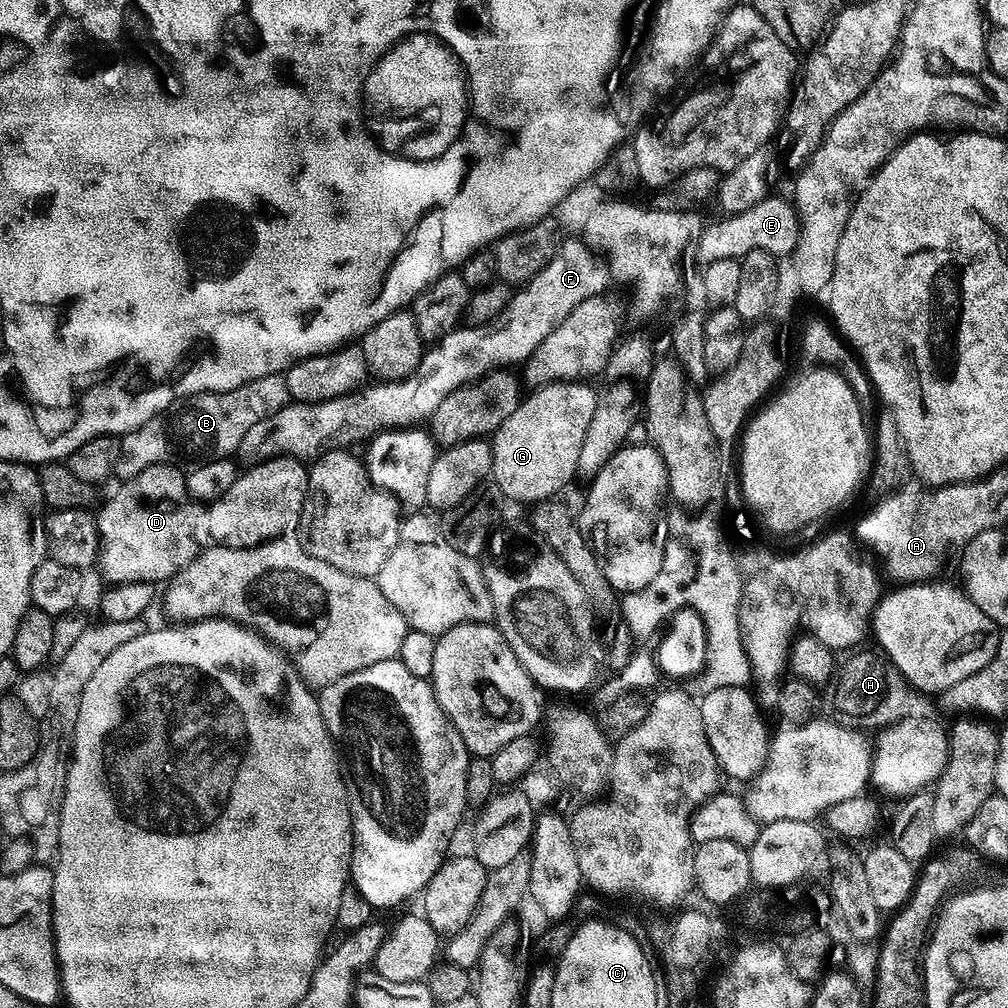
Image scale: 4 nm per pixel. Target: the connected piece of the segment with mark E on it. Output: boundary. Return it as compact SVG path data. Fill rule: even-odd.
M780 198L757 199L746 211L733 213L724 219L705 225L697 239L696 252L701 265L721 258L743 259L746 253L761 249L773 256L789 255L796 248L799 236L799 217L795 207Z

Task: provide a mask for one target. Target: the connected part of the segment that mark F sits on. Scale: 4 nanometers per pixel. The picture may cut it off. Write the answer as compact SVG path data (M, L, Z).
M583 239L568 240L565 244L563 241L551 262L534 279L528 281L526 286L513 291L506 310L502 310L499 318L493 320L491 324L484 324L481 328L461 326L450 334L446 334L441 340L435 341L425 351L414 374L410 374L404 380L372 382L351 392L349 396L330 398L326 402L317 404L289 402L282 410L278 410L278 414L270 414L270 418L262 418L262 422L250 426L246 438L242 438L238 456L241 456L245 460L243 463L248 466L260 464L264 460L272 460L276 456L293 456L296 460L312 462L326 455L327 452L351 449L353 447L351 444L356 444L359 440L367 441L377 432L407 428L427 421L434 414L434 410L438 410L438 406L446 399L446 394L454 394L454 390L476 383L480 377L488 375L489 372L503 369L505 366L516 366L527 360L528 356L540 345L542 338L546 338L546 334L553 332L562 322L562 318L566 318L566 314L570 314L579 304L586 302L586 298L601 295L605 291L604 286L609 284L610 277L607 267L595 258L597 259Z

